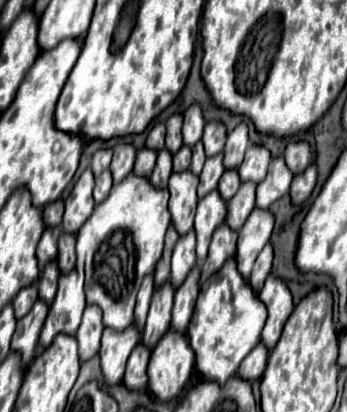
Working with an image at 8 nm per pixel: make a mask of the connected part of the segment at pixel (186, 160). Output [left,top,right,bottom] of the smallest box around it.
[174,146,192,172]

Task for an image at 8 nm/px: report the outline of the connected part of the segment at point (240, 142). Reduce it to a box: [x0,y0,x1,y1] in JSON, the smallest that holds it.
[224,122,250,168]

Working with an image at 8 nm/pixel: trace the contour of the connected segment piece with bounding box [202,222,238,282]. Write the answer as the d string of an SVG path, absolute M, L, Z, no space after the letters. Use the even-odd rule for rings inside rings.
M222 222L214 230L210 250L208 250L208 258L206 258L206 264L202 266L202 282L206 278L210 278L218 268L222 268L226 258L236 254L236 238L238 238L238 232L232 230L226 222Z

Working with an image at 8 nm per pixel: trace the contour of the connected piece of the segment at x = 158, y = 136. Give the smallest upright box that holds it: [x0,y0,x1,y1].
[146,122,166,150]

